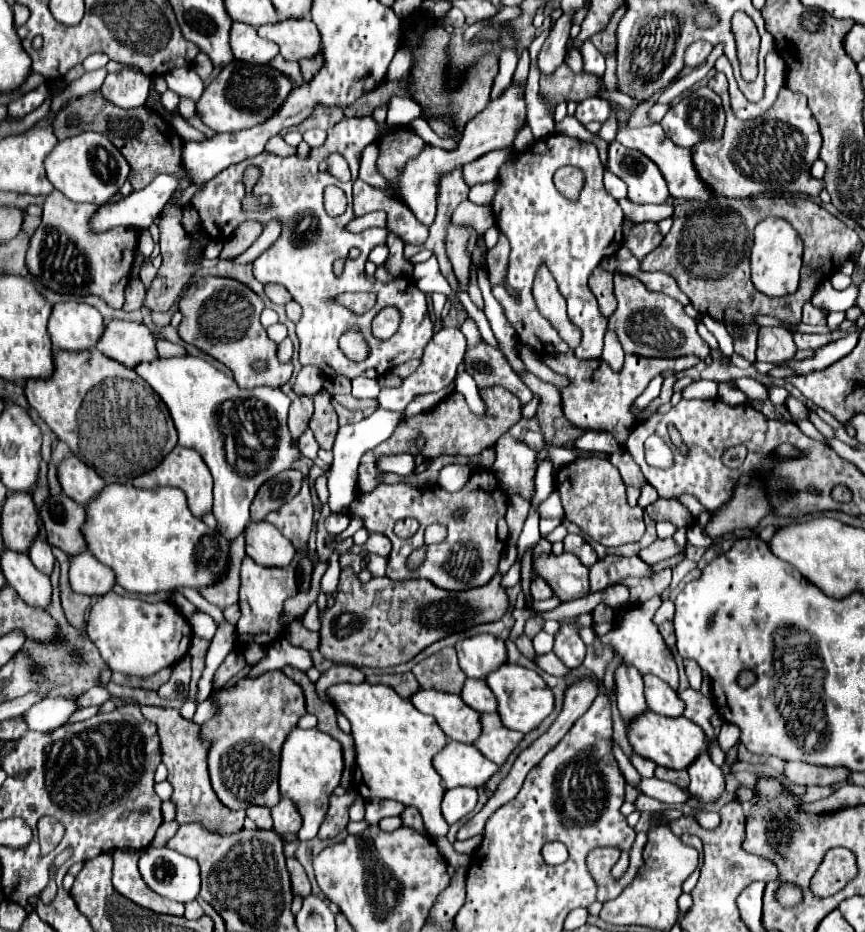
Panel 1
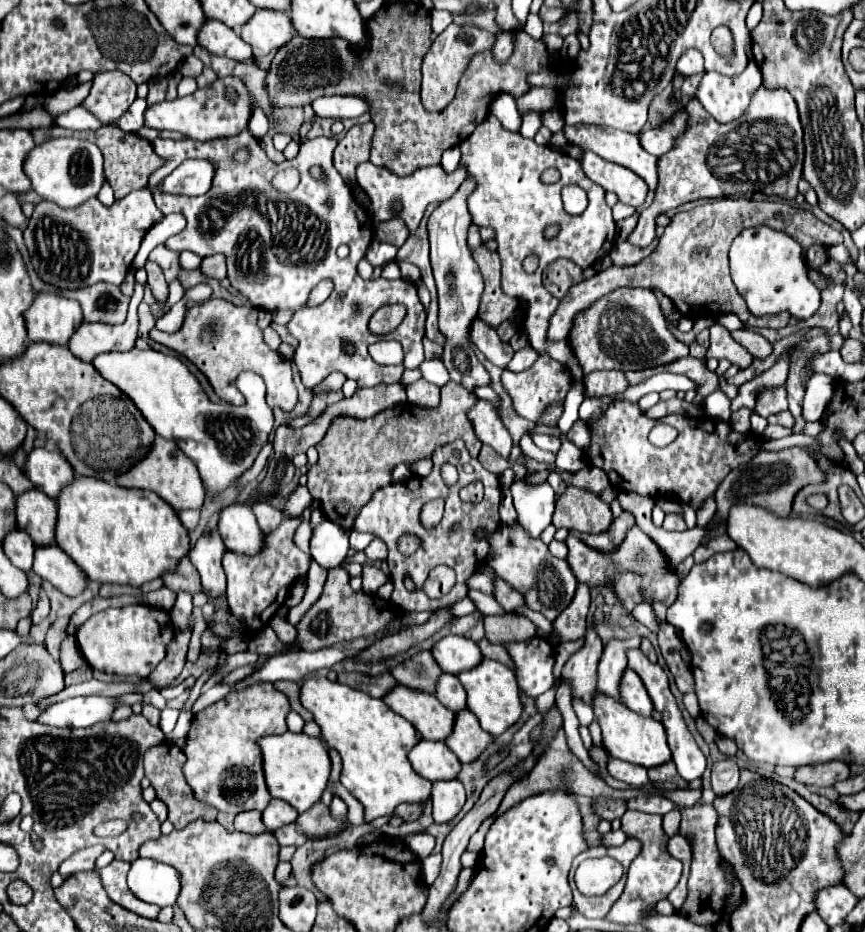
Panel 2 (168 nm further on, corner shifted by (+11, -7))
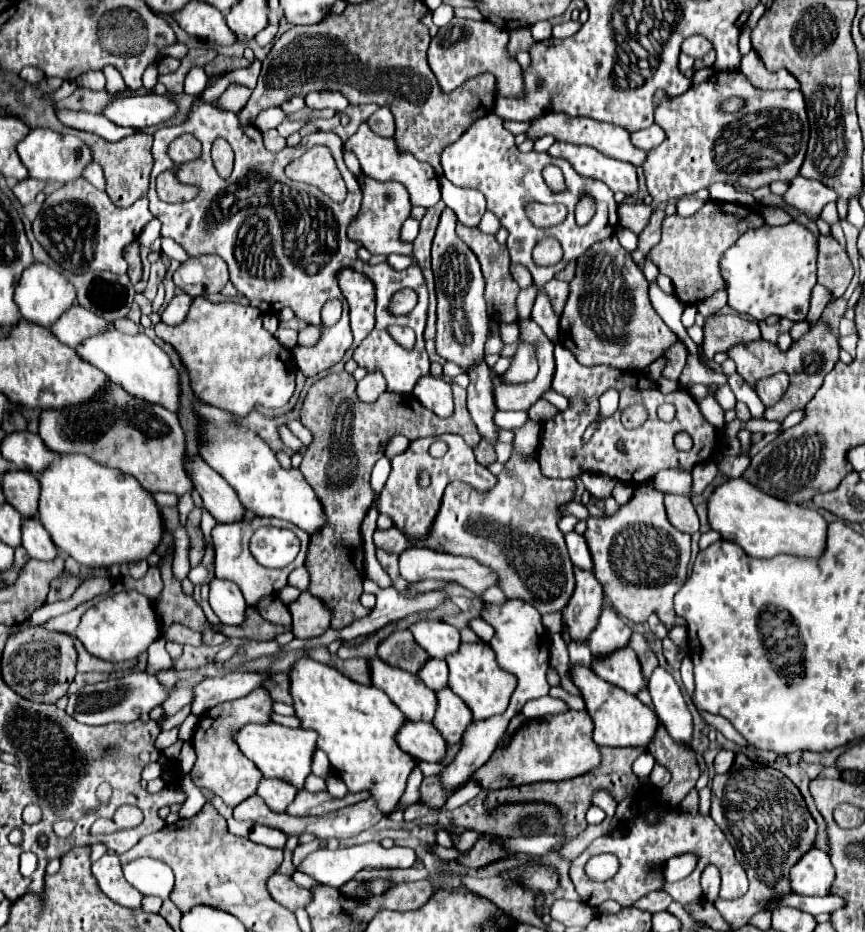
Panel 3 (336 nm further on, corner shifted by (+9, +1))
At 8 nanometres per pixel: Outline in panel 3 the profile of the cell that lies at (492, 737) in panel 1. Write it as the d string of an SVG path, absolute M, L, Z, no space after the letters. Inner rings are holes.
M450 688L436 692L436 696L438 696L438 710L432 724L440 730L440 734L448 744L458 744L468 724L472 724L474 716L472 712L468 712L464 700L460 700Z

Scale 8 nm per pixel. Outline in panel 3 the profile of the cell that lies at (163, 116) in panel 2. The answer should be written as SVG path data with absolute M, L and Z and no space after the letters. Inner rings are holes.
M128 94L128 96L116 96L108 106L102 110L102 114L112 120L118 126L134 126L134 128L148 128L158 126L166 120L170 120L178 112L178 104L174 96L164 94Z

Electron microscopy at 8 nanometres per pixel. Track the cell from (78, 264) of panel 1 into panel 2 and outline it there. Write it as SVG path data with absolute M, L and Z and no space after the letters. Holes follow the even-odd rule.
M148 188L136 190L106 208L98 198L90 198L76 208L60 208L52 202L40 202L24 230L24 242L30 250L38 276L56 288L86 288L96 282L122 284L130 270L144 234L160 222L164 214L156 208Z

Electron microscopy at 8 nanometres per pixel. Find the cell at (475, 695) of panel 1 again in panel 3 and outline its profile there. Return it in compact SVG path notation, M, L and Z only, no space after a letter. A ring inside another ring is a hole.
M430 658L424 664L424 668L418 672L418 676L434 692L438 692L440 688L446 688L448 686L448 666L444 664L444 660Z

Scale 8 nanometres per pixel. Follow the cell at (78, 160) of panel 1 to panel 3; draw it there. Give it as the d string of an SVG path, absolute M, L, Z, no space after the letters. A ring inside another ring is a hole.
M50 128L30 130L30 134L18 144L18 154L32 178L44 182L58 182L58 184L68 184L76 178L82 178L86 166L94 162L90 148L80 138L70 134L58 134Z

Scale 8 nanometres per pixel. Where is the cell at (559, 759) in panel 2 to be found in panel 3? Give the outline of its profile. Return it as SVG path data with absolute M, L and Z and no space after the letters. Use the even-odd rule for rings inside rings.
M466 830L466 832L462 832L462 834L452 834L454 846L458 846L458 850L466 852L466 850L470 850L470 848L482 838L482 834L484 834L484 832L478 832L478 830Z

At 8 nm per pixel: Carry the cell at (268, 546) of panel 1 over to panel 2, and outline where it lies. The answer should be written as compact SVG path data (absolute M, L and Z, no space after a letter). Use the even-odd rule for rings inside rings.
M230 504L220 510L218 532L224 540L224 546L232 552L258 552L262 548L262 530L252 514L252 508L246 504Z

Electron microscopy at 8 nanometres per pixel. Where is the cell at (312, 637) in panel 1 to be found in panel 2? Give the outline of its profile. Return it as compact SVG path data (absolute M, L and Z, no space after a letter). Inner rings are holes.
M274 614L274 616L270 618L268 626L276 632L276 636L280 638L280 642L284 642L284 644L292 644L292 642L296 640L296 628L294 628L288 620L284 620L284 618L280 618L280 616Z

